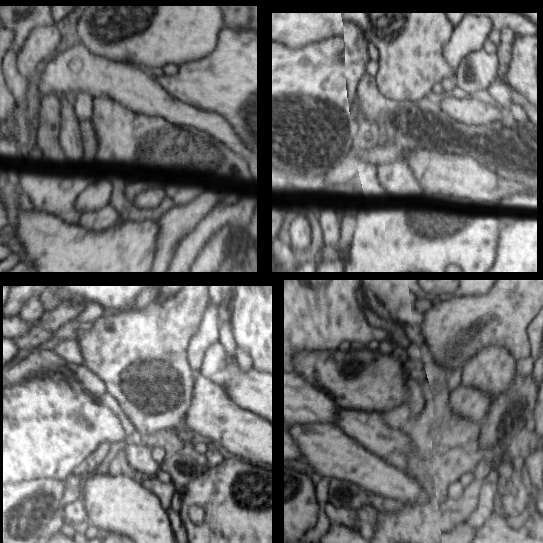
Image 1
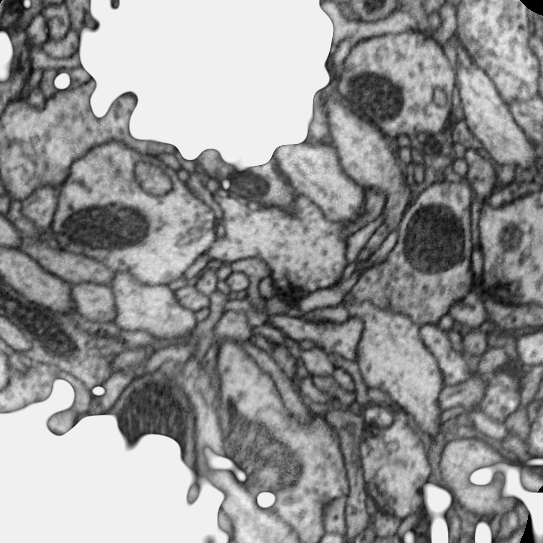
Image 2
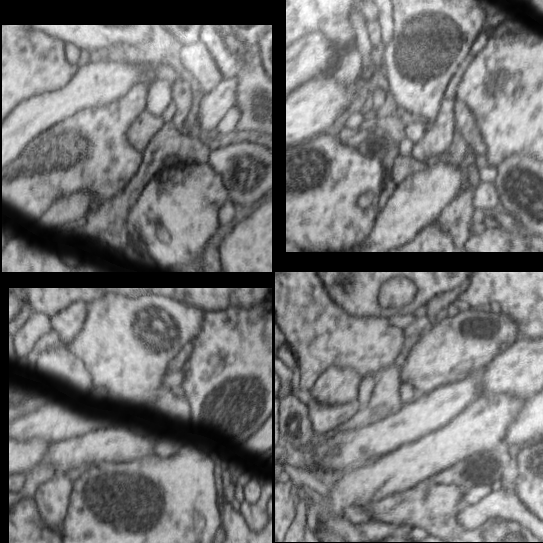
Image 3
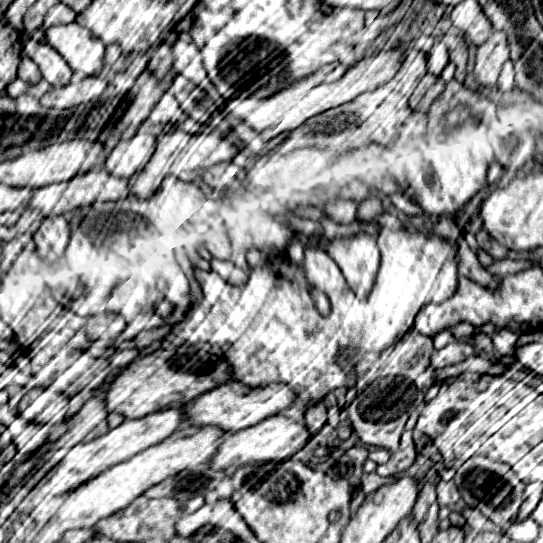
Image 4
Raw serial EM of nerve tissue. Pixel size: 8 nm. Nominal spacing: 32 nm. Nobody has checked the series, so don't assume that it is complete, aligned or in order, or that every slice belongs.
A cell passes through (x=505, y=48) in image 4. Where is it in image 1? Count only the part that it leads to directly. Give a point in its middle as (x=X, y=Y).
(x=19, y=86)

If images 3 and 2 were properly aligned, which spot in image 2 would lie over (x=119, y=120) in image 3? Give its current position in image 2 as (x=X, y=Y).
(x=305, y=512)

